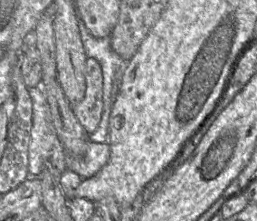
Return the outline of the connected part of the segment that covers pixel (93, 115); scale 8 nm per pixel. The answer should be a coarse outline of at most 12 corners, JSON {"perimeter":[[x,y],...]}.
{"perimeter":[[86,60],[86,91],[71,105],[90,135],[103,110],[103,75],[99,62]]}

